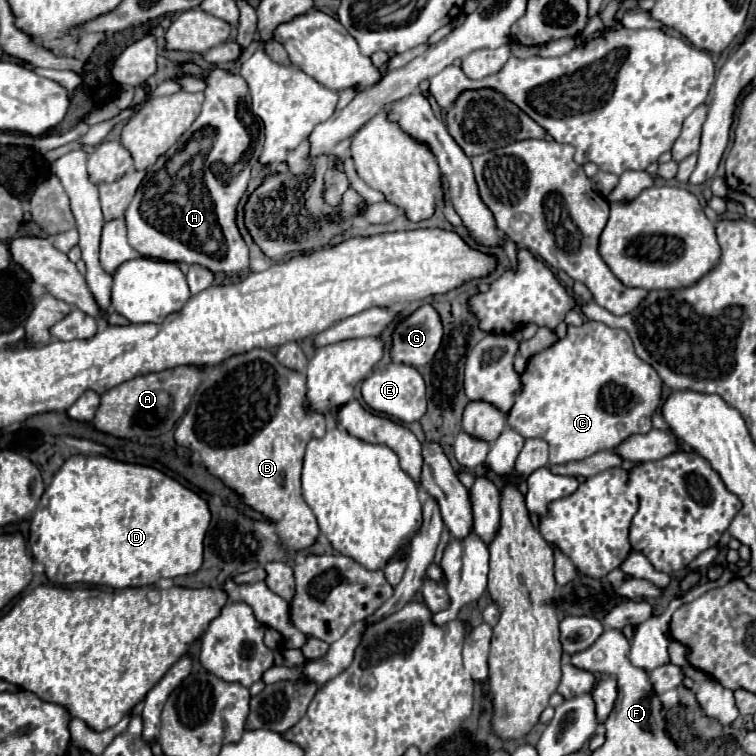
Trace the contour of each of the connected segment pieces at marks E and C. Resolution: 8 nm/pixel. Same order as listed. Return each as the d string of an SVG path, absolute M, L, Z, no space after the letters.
M389 363L383 367L377 367L361 385L363 401L377 413L391 415L393 419L401 423L413 423L419 421L427 411L427 399L425 399L425 381L421 373L411 365L401 363Z
M587 321L581 327L569 327L565 339L529 359L521 381L523 389L515 397L507 425L525 439L537 437L547 441L551 465L591 457L597 451L617 447L629 435L651 431L651 413L661 405L663 385L655 369L635 355L633 341L623 329L611 329L597 321Z

